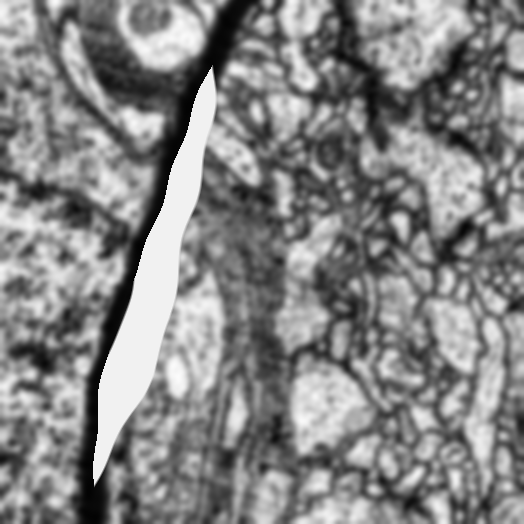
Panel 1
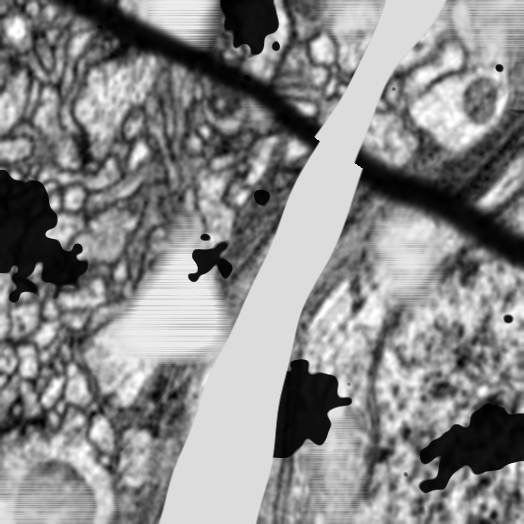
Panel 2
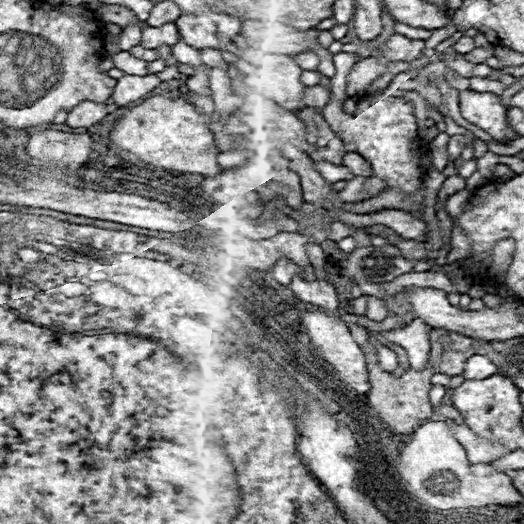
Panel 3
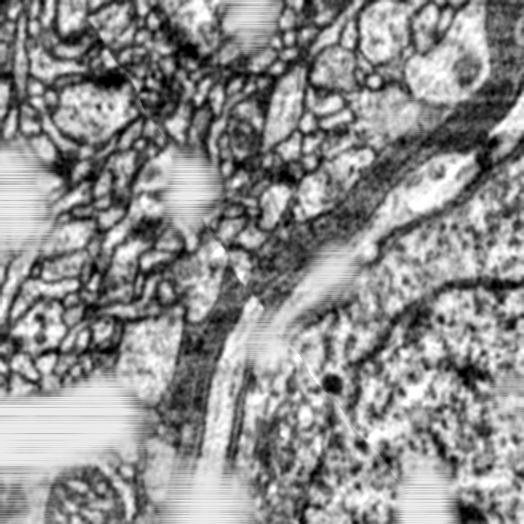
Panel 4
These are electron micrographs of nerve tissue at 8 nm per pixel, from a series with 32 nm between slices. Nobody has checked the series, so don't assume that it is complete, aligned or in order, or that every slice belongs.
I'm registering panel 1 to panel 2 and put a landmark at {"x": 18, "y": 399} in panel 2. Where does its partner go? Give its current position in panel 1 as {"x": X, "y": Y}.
{"x": 424, "y": 482}

